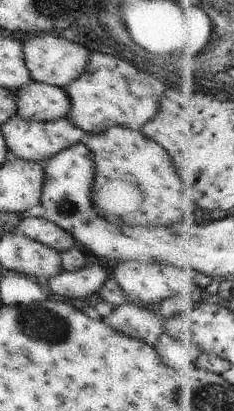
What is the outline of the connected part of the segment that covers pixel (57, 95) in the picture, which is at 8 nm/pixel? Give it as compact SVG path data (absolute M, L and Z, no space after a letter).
M31 81L17 91L16 115L32 122L66 118L71 102L63 88Z

